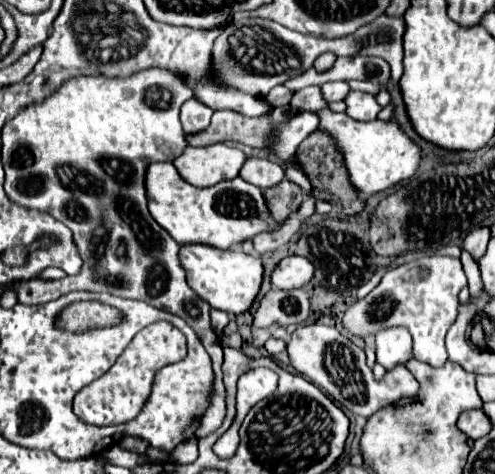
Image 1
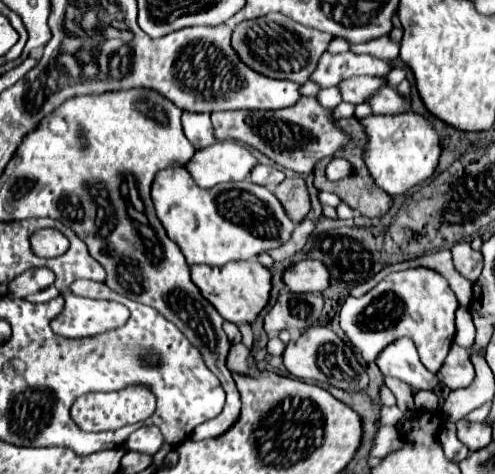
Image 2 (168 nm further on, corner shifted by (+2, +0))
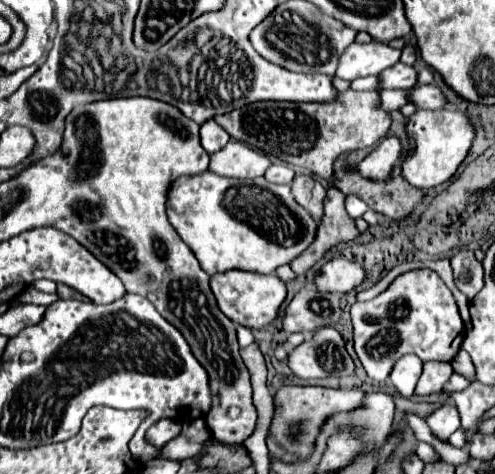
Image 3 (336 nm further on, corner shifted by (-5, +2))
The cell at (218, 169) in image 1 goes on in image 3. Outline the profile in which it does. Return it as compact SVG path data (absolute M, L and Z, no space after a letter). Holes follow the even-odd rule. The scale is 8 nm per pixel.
M229 140L227 146L211 154L209 170L225 178L257 178L271 166L269 158L251 150L239 140Z

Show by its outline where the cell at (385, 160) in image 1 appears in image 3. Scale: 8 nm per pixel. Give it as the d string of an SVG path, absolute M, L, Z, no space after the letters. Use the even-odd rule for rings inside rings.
M417 110L407 118L405 132L413 144L413 152L401 164L401 176L415 188L433 188L449 180L457 166L463 162L471 148L473 126L471 122L457 110Z

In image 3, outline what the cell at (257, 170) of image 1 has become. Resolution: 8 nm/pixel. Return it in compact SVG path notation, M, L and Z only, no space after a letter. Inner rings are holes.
M271 166L265 172L265 180L273 182L273 184L289 184L293 180L293 176L295 176L295 172L289 166Z

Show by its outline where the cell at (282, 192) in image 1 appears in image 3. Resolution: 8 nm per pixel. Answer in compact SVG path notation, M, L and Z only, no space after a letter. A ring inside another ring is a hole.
M299 174L299 176L295 176L295 180L291 184L291 192L293 192L297 204L301 204L311 214L311 218L315 222L319 222L321 214L323 214L325 188L313 176Z

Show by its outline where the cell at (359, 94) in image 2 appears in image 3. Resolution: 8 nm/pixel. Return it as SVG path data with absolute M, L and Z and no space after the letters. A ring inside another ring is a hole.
M403 62L383 70L379 74L379 90L407 90L417 84L417 72Z

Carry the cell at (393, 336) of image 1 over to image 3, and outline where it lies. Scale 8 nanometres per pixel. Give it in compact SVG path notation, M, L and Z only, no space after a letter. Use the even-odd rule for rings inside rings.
M405 354L395 362L389 378L391 378L391 384L399 390L401 396L411 398L421 372L423 372L421 358L415 356L415 354Z

